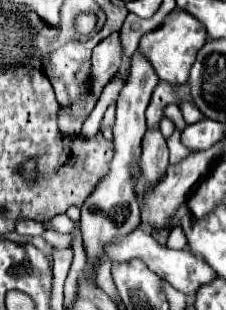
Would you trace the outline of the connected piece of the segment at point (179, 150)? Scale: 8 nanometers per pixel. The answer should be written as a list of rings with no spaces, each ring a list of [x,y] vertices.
[[[175,127],[173,135],[167,139],[167,145],[169,145],[169,161],[171,161],[171,163],[181,161],[181,159],[183,159],[183,157],[187,157],[187,153],[189,153],[189,151],[181,145],[179,137],[181,137],[181,131]]]

